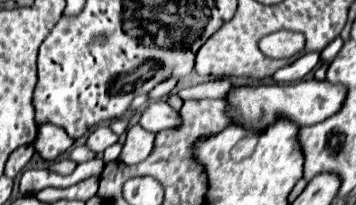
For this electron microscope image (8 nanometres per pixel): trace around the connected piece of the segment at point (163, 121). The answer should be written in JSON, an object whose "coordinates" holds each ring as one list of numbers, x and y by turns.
{"coordinates":[[158,100,158,102,152,102,142,112,138,124,142,128,146,128,148,132,160,132,164,128,172,128,174,124,180,124,180,116,176,110,170,108,170,104,166,100]]}

